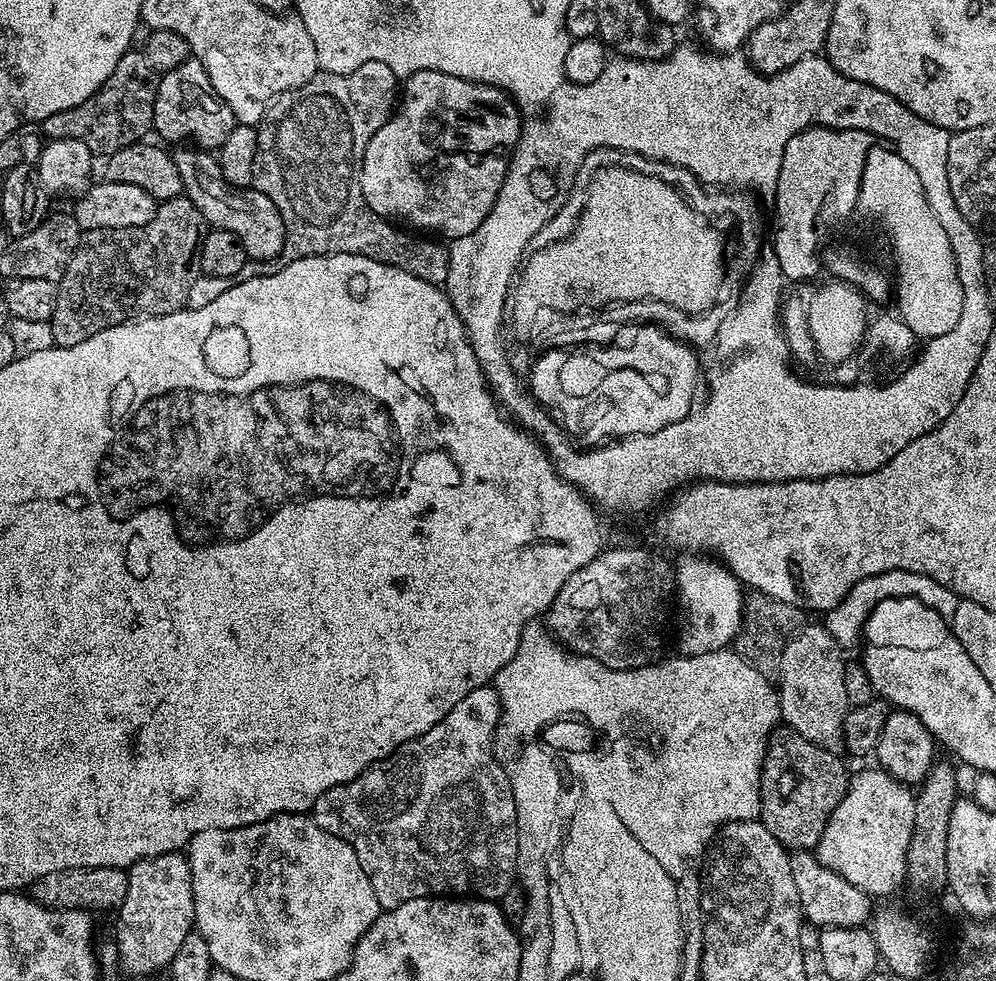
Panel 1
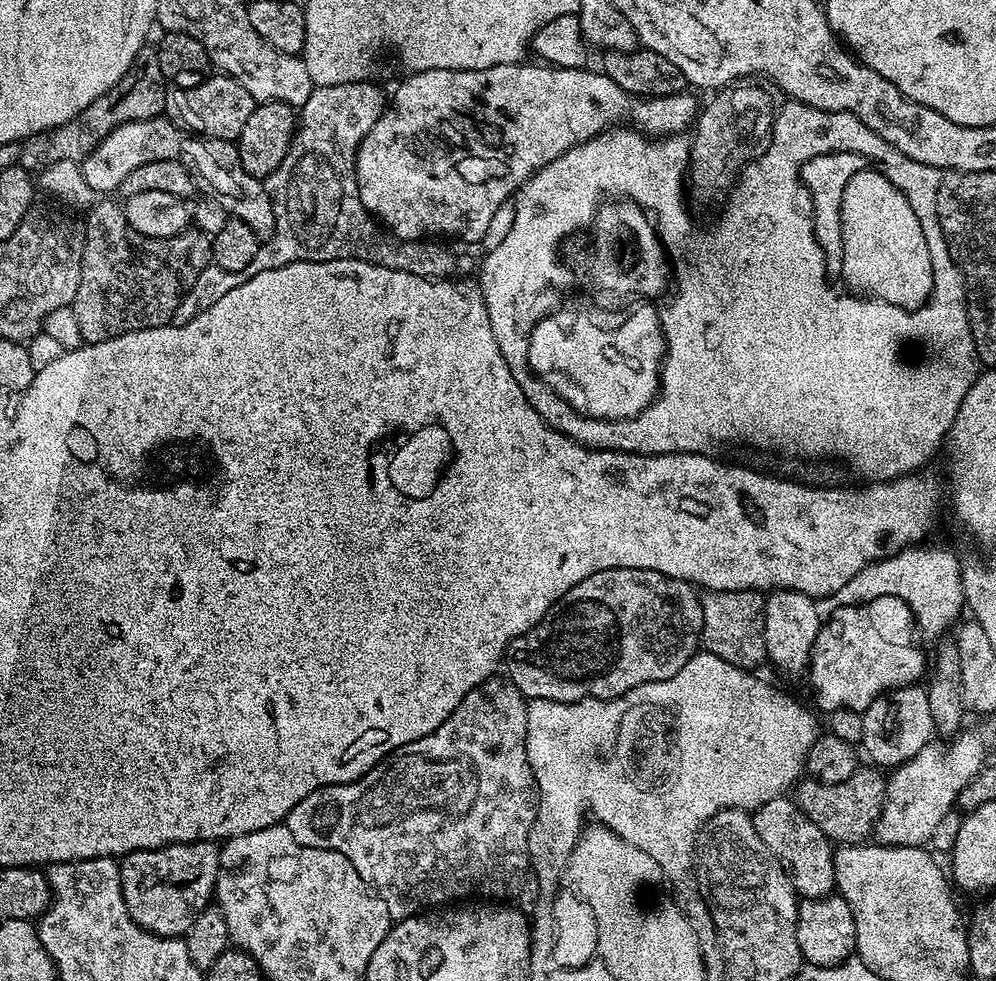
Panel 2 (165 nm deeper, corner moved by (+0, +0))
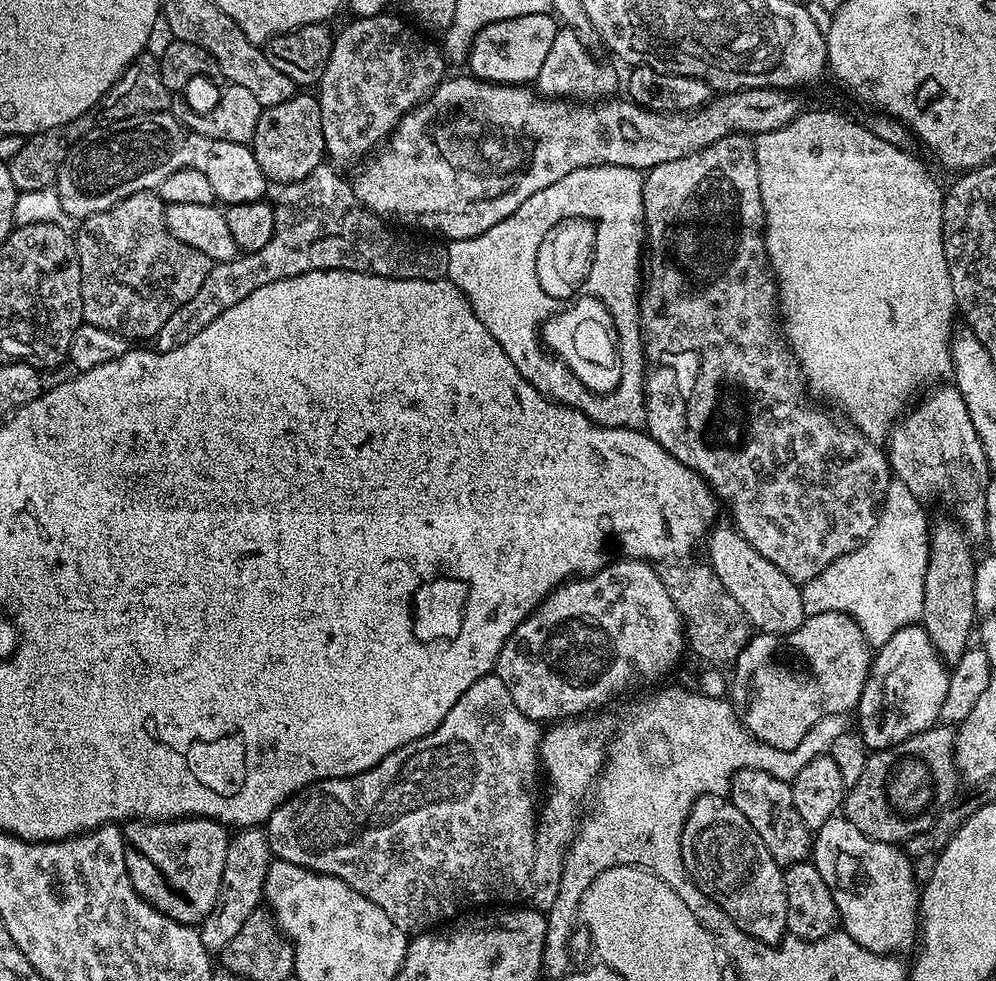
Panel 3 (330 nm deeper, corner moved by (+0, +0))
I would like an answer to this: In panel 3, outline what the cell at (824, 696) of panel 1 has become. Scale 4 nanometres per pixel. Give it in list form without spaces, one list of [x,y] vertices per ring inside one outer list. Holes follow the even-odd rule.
[[[713,527],[706,536],[706,545],[708,544],[706,560],[713,576],[718,578],[718,582],[722,582],[730,598],[738,602],[753,629],[779,637],[798,630],[798,626],[802,626],[806,619],[800,593],[801,585],[786,574],[782,574],[782,570],[778,570],[774,562],[762,558],[762,554],[758,554],[758,550],[754,550],[754,546],[750,546],[735,527],[727,527]]]

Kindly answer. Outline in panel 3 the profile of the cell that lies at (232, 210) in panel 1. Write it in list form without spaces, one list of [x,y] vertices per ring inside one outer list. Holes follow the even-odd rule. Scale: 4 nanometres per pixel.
[[[166,111],[147,112],[145,116],[130,116],[127,120],[105,127],[108,128],[105,132],[97,131],[91,138],[75,145],[62,162],[60,169],[56,171],[54,187],[62,202],[64,213],[73,221],[85,220],[94,214],[110,210],[130,194],[159,189],[160,184],[166,182],[166,178],[170,178],[170,174],[183,168],[193,168],[201,174],[206,174],[206,178],[210,178],[210,186],[214,186],[214,194],[221,205],[253,204],[255,200],[265,199],[264,191],[270,188],[270,181],[262,174],[262,166],[258,166],[258,158],[254,158],[249,145],[198,134],[177,117],[176,121],[172,115],[171,111]]]

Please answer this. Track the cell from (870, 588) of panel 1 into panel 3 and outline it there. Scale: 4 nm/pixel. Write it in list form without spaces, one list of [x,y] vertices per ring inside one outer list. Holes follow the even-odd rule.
[[[892,479],[888,483],[886,490],[886,498],[883,506],[880,507],[880,517],[874,526],[874,530],[870,534],[870,538],[866,538],[853,552],[848,552],[842,558],[838,558],[822,572],[809,580],[807,584],[800,589],[802,594],[802,606],[804,607],[805,617],[813,616],[814,614],[822,614],[823,612],[844,612],[847,616],[851,616],[856,621],[856,625],[862,630],[865,640],[869,645],[879,646],[890,642],[890,638],[898,630],[902,630],[911,624],[920,624],[922,620],[922,602],[924,601],[924,587],[926,586],[926,566],[930,558],[930,542],[928,541],[928,533],[930,531],[930,516],[924,513],[925,505],[914,494],[910,494],[910,486],[906,486],[898,479]]]

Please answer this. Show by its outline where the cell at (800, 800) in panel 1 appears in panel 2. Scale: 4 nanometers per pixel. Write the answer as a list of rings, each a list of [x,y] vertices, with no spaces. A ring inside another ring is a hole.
[[[876,766],[857,767],[855,774],[846,778],[846,782],[821,784],[815,778],[804,778],[795,785],[794,799],[796,805],[826,834],[833,845],[863,844],[876,831],[876,823],[884,805],[884,786],[886,776]]]

